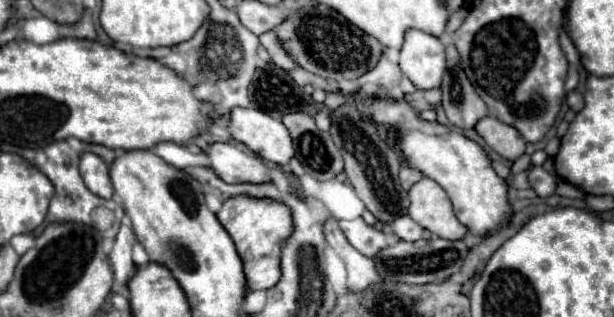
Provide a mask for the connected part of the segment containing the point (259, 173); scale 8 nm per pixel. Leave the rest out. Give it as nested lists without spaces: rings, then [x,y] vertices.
[[[211,144],[207,148],[207,156],[211,158],[211,168],[229,184],[271,182],[265,162],[255,154],[237,148],[235,144]]]

